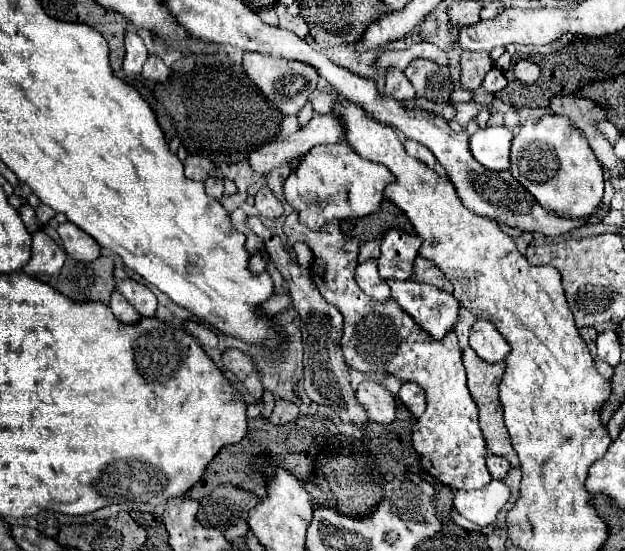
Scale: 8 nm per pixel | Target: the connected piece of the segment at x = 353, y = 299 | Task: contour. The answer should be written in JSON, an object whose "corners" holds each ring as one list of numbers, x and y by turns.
{"corners":[[292,212,286,218,284,234,290,244,304,242,314,252,312,280,322,298,334,304,344,316,342,352,350,368,364,374,396,374,402,382,416,382,426,392,426,410,412,428,412,446,420,454,420,466,434,480,454,490,484,488,492,476,486,468,486,444,478,426,478,408,466,386,466,372,462,364,462,350,456,332,452,330,444,340,432,340,398,304,374,302,356,284,356,256,358,240,346,238,340,232,338,220,332,220,318,232,308,230]]}

